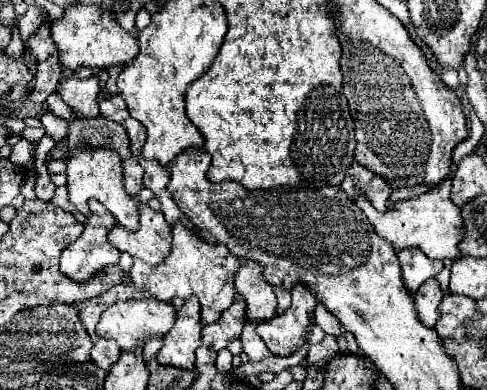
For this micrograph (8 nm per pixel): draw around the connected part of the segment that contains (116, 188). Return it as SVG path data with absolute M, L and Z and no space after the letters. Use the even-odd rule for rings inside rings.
M73 149L69 161L67 161L67 187L69 187L69 201L85 215L89 217L89 199L101 201L117 219L117 223L129 231L139 229L139 207L137 201L125 191L123 183L123 167L121 157L111 149Z

